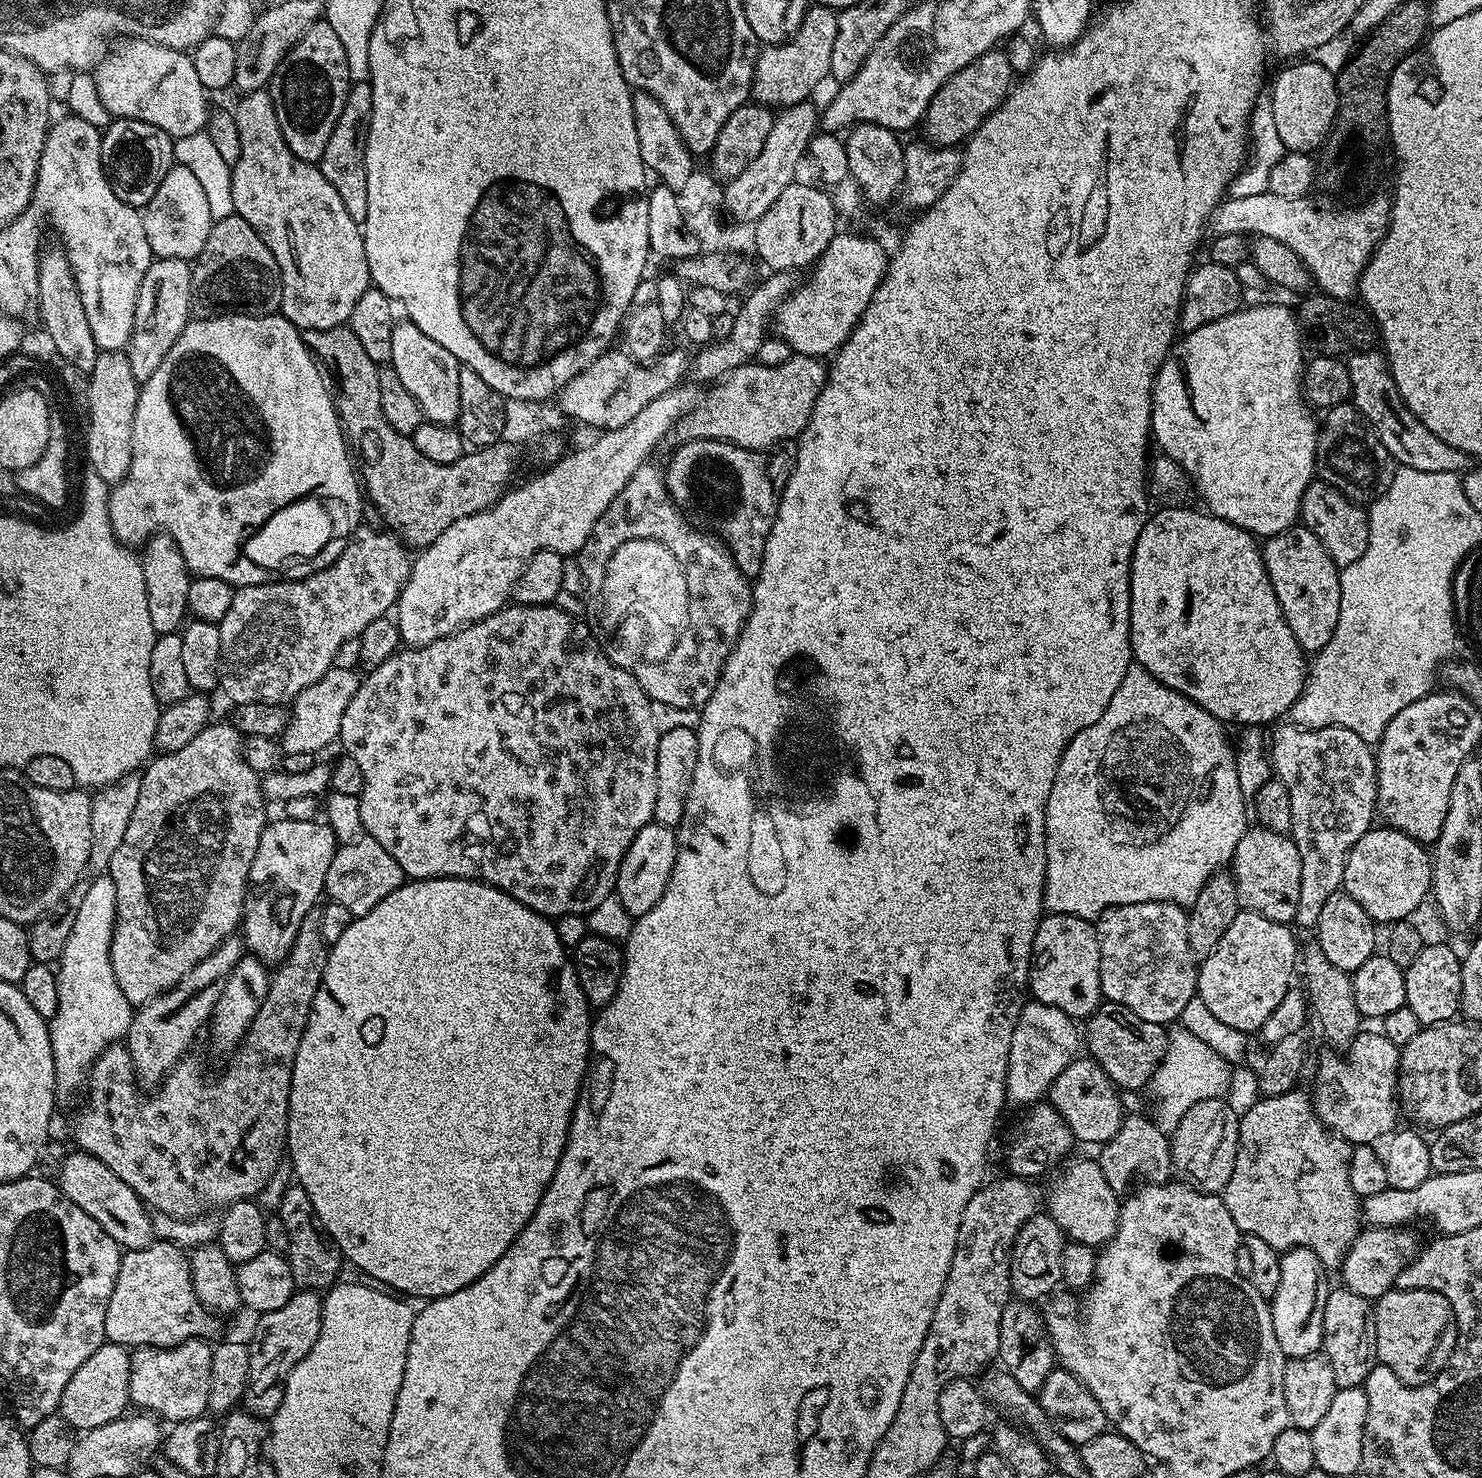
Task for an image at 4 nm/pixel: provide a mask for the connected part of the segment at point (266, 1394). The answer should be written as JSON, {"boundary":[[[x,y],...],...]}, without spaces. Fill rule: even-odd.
{"boundary":[[[297,1290],[290,1302],[278,1310],[261,1312],[255,1317],[256,1329],[248,1344],[250,1354],[250,1378],[244,1392],[243,1407],[253,1416],[270,1418],[282,1406],[284,1383],[302,1358],[310,1354],[310,1346],[318,1342],[318,1330],[322,1330],[322,1306],[324,1301],[320,1292]]]}

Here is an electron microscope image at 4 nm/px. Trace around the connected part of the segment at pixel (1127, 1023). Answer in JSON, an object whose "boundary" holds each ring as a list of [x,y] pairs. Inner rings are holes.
{"boundary":[[[1101,1003],[1082,1028],[1082,1044],[1087,1055],[1098,1062],[1117,1089],[1139,1093],[1152,1079],[1167,1052],[1169,1029],[1162,1024],[1146,1022],[1134,1010],[1121,1004]]]}

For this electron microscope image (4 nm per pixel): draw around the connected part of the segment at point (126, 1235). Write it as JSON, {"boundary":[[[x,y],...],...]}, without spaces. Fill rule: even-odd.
{"boundary":[[[79,1150],[69,1151],[62,1162],[58,1183],[60,1192],[66,1194],[74,1206],[86,1210],[86,1214],[90,1214],[90,1218],[94,1218],[94,1222],[98,1222],[98,1226],[102,1226],[102,1230],[106,1230],[106,1234],[110,1234],[121,1249],[145,1248],[153,1243],[153,1217],[149,1209],[140,1196],[134,1194],[134,1190],[130,1190],[130,1186],[126,1186],[114,1170],[110,1170],[110,1166],[106,1166],[106,1162],[98,1162],[98,1158]]]}

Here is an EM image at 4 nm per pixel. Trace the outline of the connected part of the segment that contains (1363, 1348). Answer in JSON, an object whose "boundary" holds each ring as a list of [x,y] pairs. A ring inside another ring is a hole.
{"boundary":[[[1343,1286],[1333,1287],[1326,1298],[1324,1315],[1324,1347],[1322,1355],[1334,1370],[1337,1388],[1358,1388],[1377,1366],[1376,1339],[1374,1338],[1373,1301],[1354,1294]]]}

